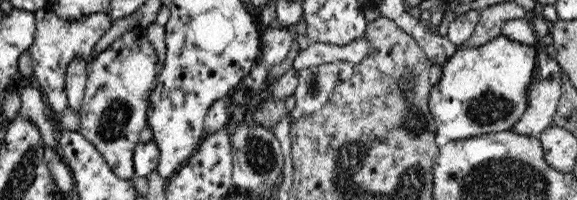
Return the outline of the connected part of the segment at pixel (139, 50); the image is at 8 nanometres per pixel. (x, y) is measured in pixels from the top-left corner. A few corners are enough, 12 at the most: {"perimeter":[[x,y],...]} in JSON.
{"perimeter":[[129,31],[86,61],[80,133],[121,179],[160,61]]}

